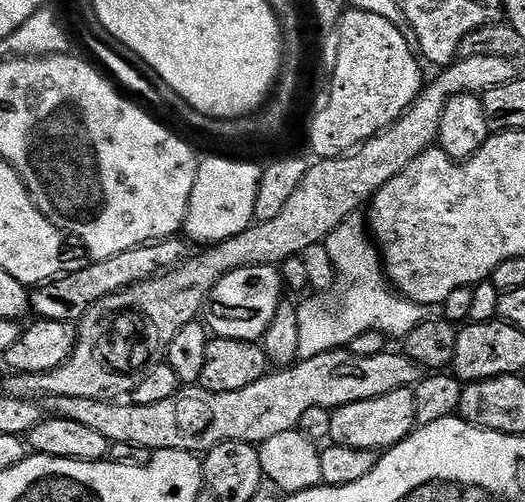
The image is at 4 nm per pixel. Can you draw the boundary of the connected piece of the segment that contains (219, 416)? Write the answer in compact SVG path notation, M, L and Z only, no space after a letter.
M347 348L332 349L329 353L297 360L296 364L288 366L287 369L270 371L265 377L258 379L258 383L250 383L250 387L242 387L242 391L215 393L203 387L182 387L177 393L170 395L170 399L145 405L77 397L46 397L43 398L42 405L53 417L74 419L74 423L83 423L93 431L98 431L98 435L102 435L113 446L129 444L130 447L148 448L153 451L177 449L193 455L203 455L215 445L221 445L227 441L245 441L247 445L259 446L261 441L274 439L274 435L282 435L282 431L297 428L303 413L310 411L310 407L340 409L343 405L366 399L378 399L378 395L386 395L390 391L399 389L412 389L419 385L422 380L421 367L403 352L392 352L359 357L349 353Z

